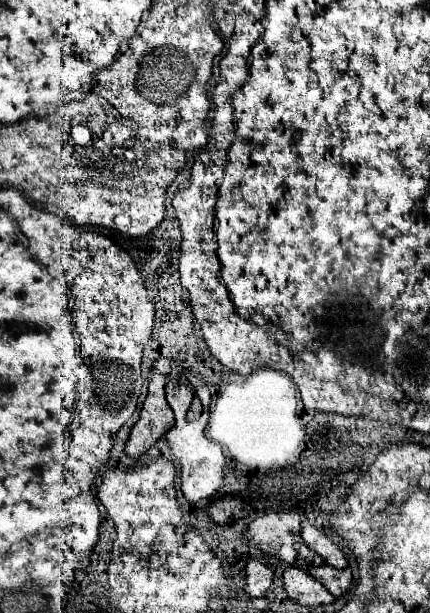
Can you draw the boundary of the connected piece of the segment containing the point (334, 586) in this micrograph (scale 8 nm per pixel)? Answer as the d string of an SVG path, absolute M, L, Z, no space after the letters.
M330 565L312 567L308 569L334 597L342 597L352 587L352 571L350 569L336 569Z

